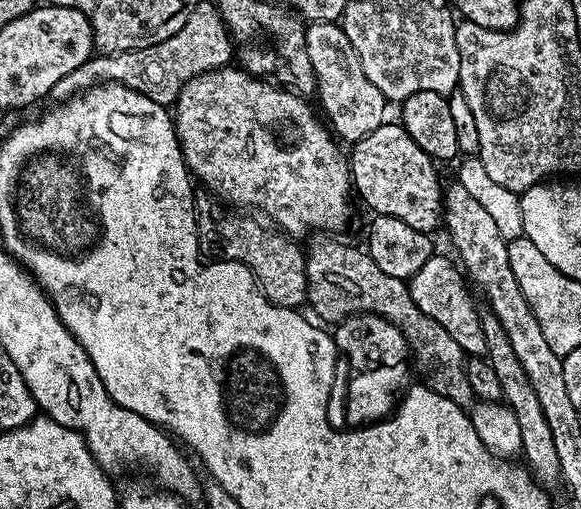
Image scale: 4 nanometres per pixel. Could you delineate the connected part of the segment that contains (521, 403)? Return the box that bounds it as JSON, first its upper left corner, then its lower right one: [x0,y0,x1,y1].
[480,312,562,492]

